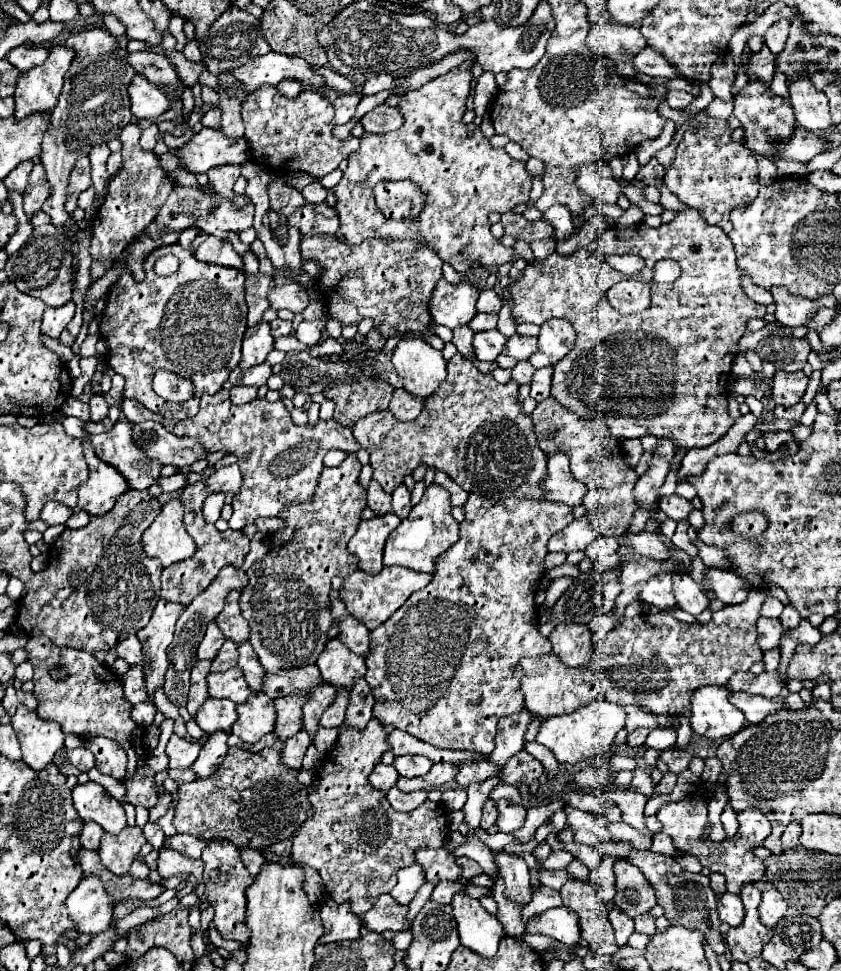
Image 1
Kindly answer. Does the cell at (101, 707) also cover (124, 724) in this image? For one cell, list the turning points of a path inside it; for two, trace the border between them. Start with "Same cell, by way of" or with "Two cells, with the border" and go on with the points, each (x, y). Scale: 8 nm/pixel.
Same cell, by way of (113, 718)

